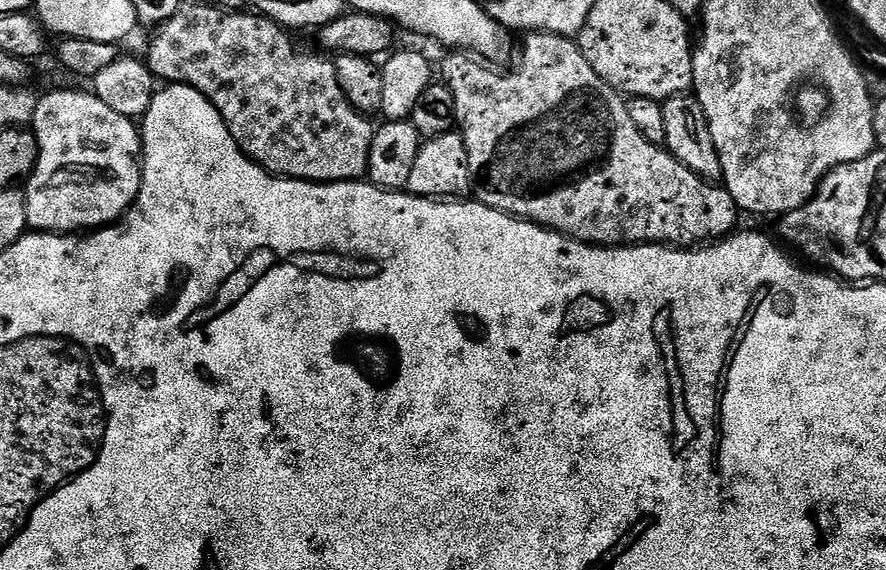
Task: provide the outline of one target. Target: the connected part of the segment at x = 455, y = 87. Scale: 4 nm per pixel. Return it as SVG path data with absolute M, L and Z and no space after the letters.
M533 32L525 35L524 40L524 53L520 56L520 65L517 66L513 72L495 72L495 67L489 66L487 63L481 62L475 55L469 54L463 50L452 50L447 53L448 57L444 60L444 65L439 65L438 72L442 75L442 82L450 90L450 94L454 94L454 106L456 107L456 122L460 137L466 142L466 154L470 162L470 174L472 175L472 190L471 195L475 197L479 203L484 204L487 208L493 208L499 212L504 212L507 216L517 216L519 220L528 220L532 224L539 224L542 228L551 228L553 232L561 232L562 235L570 237L572 240L580 240L584 244L594 244L597 246L627 246L629 244L663 244L665 246L700 246L705 242L715 242L731 233L737 227L736 216L738 217L738 209L734 198L728 193L727 188L721 186L716 182L709 182L703 180L698 174L694 174L694 170L687 168L682 162L678 162L678 158L674 158L672 153L668 151L667 147L651 144L646 142L646 138L642 138L642 134L638 134L638 126L634 126L633 120L628 113L628 105L625 97L611 88L610 85L603 81L602 78L594 72L590 66L590 62L583 56L575 39L566 36L556 36L552 32Z

